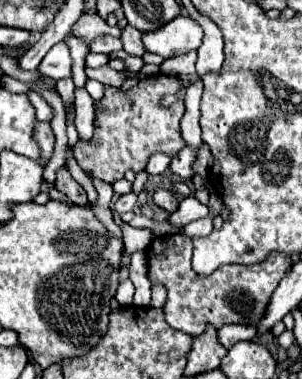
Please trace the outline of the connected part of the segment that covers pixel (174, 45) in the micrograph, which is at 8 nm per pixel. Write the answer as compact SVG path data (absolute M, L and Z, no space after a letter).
M177 16L167 26L143 34L143 44L147 52L159 54L163 58L173 58L197 50L203 42L203 30L191 16Z

